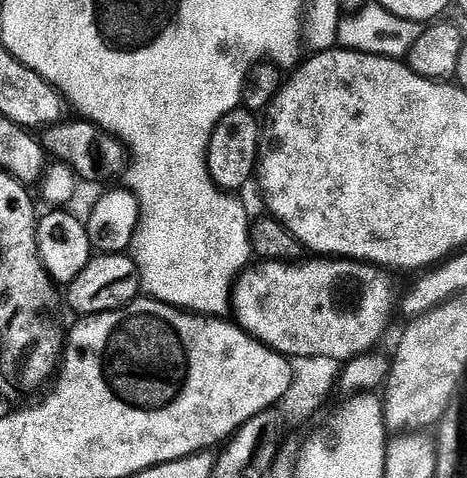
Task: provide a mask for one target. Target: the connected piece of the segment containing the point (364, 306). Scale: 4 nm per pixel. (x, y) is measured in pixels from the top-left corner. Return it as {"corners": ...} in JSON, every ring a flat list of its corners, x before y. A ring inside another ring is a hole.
{"corners":[[310,260,314,261,262,261,247,268,232,294,232,313,237,324,268,348,289,358,331,356,347,363,371,352,386,329,390,304,396,301,396,293,394,297,394,289,386,278,387,270,365,261],[365,269,366,289,346,274,362,273]]}

